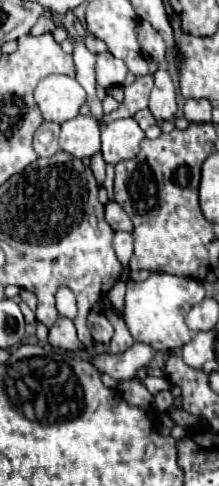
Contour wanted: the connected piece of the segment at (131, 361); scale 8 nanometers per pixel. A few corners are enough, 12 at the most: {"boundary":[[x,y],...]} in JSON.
{"boundary":[[135,343],[123,355],[101,353],[91,363],[115,381],[133,379],[155,351]]}

